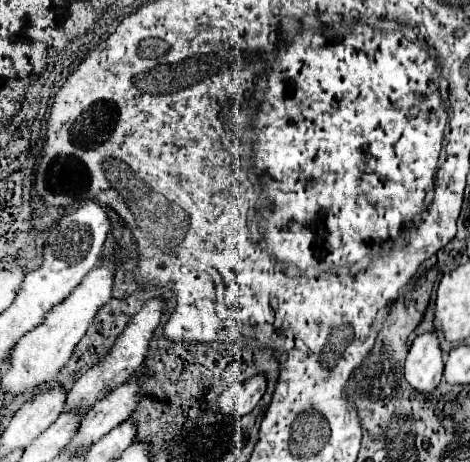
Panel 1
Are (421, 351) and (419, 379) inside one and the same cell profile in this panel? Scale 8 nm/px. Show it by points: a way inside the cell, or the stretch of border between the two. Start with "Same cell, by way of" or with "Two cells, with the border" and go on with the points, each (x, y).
Same cell, by way of (412, 367)

